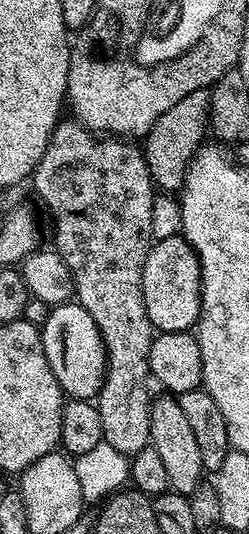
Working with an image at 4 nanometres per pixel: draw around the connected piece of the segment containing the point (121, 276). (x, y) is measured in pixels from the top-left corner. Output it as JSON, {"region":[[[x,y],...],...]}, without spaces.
{"region":[[[63,119],[56,125],[51,142],[45,147],[45,155],[41,155],[29,178],[29,185],[35,188],[36,199],[51,216],[51,229],[55,232],[53,248],[71,269],[77,303],[93,315],[93,323],[97,323],[97,331],[101,331],[107,352],[107,374],[97,398],[103,441],[129,459],[151,443],[149,415],[153,392],[147,381],[152,380],[149,347],[153,347],[157,336],[155,324],[149,319],[143,302],[143,268],[153,244],[151,219],[157,194],[143,150],[130,140],[96,135],[74,119]]]}

